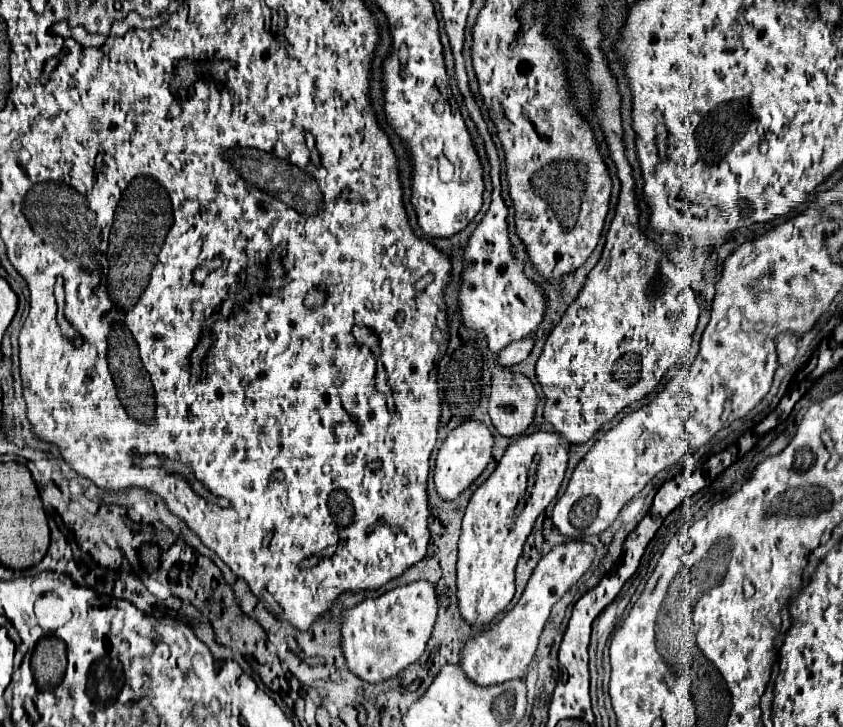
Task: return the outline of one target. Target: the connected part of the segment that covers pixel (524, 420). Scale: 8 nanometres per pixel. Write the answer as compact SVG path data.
M502 369L494 371L492 397L490 397L490 409L488 411L490 411L492 425L500 435L504 435L504 437L522 435L528 429L528 425L532 423L536 401L538 401L536 391L534 391L534 385L528 377L524 377L524 375L516 377L510 371L502 371Z

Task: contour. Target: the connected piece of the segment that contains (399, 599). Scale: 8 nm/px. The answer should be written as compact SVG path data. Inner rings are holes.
M414 581L396 587L382 597L364 599L352 609L342 611L340 649L346 667L368 683L380 683L412 665L426 647L436 621L436 593L428 581Z

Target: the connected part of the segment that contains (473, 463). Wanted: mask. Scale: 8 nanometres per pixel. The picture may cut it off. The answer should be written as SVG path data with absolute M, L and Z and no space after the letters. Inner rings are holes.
M464 421L460 427L452 429L446 441L442 443L438 455L436 455L436 467L434 467L434 485L436 493L444 501L456 499L466 487L470 487L480 473L486 469L492 457L492 435L484 423L478 421Z

